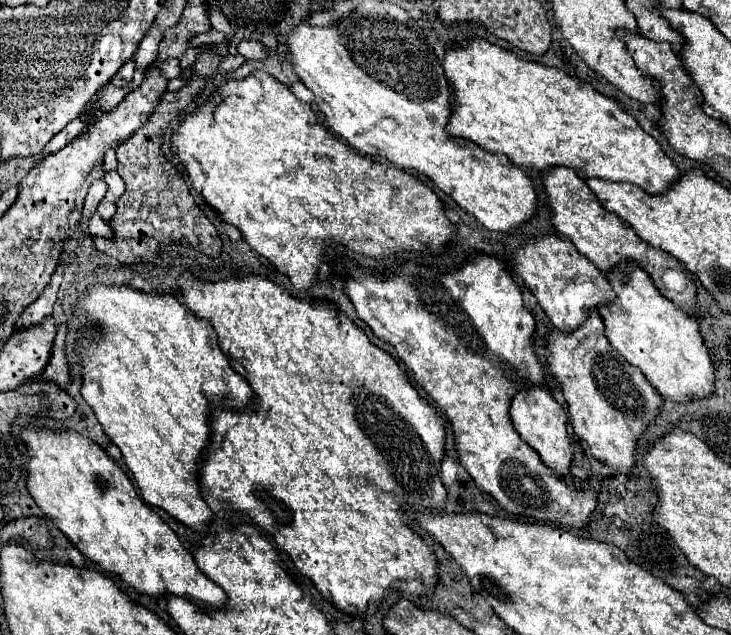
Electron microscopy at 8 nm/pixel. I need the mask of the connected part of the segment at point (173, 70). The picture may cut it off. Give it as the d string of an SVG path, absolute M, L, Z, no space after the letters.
M166 60L164 64L162 64L162 72L164 72L164 76L168 78L168 80L172 80L172 78L180 78L180 74L182 74L182 68L180 68L180 62L178 60Z

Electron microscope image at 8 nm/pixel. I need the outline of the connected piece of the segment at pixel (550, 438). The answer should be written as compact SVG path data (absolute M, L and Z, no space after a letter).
M540 386L518 392L518 394L514 396L514 400L512 400L510 416L512 416L514 428L518 430L518 434L522 436L522 440L538 452L540 460L542 460L556 476L560 476L560 478L568 476L568 474L570 474L572 454L574 454L572 442L570 442L568 430L566 430L568 416L566 416L566 412L564 412L564 408L552 398L552 394L550 394L546 388L540 388Z

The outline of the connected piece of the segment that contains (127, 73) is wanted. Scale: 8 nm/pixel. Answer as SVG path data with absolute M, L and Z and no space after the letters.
M130 60L128 64L124 64L124 68L120 68L116 72L116 76L112 78L112 84L116 86L126 86L130 80L132 80L132 74L134 74L134 60Z

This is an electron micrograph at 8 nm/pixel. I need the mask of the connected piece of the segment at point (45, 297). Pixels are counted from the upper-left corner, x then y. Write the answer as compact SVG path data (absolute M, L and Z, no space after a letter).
M60 262L54 276L52 276L52 282L44 288L44 292L32 302L26 306L26 310L22 312L20 320L16 322L18 328L28 328L28 326L36 326L40 324L48 314L52 314L52 306L56 302L56 294L58 294L58 288L60 288L60 282L62 282L62 274L64 274L64 264L66 262Z

